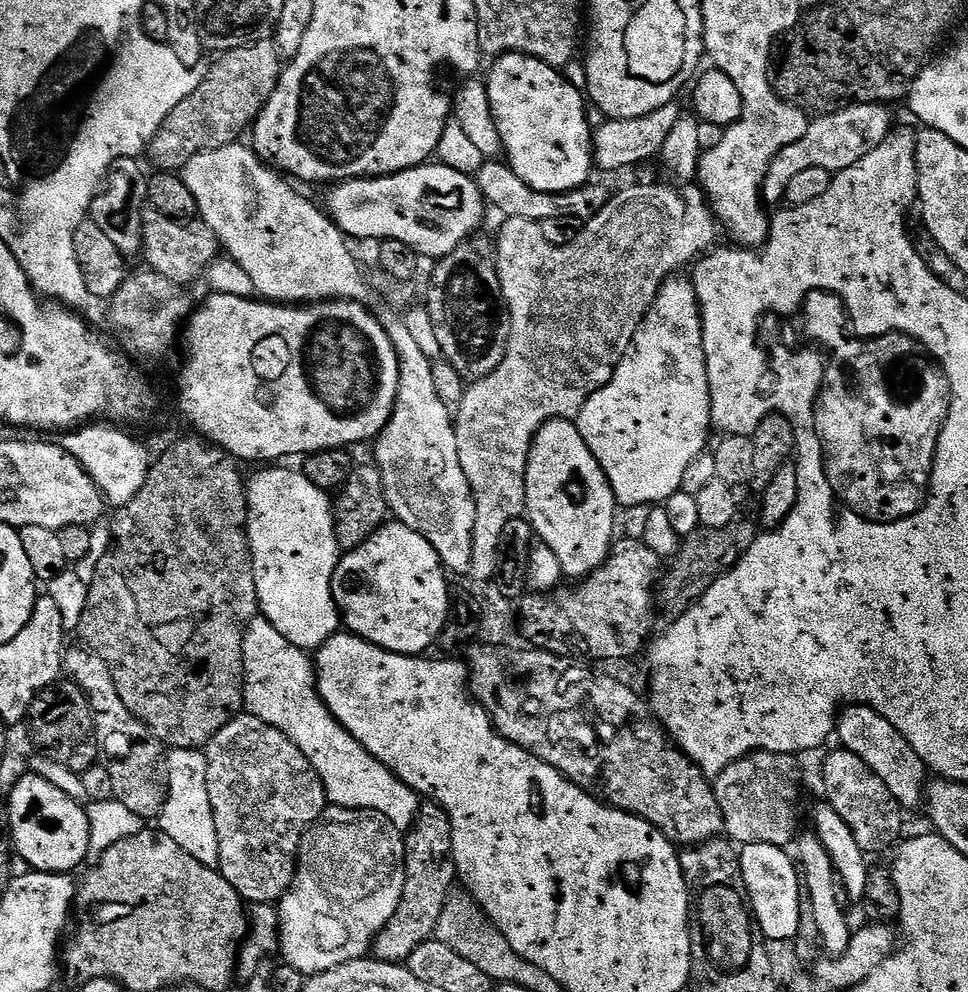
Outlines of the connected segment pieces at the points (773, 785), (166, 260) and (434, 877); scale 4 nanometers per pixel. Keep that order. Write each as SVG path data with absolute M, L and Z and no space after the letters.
M749 752L742 759L728 764L714 780L727 839L740 846L770 843L787 849L798 832L796 799L800 796L800 784L802 775L797 757L787 752Z
M148 210L143 213L142 227L144 229L142 256L143 259L148 259L147 267L162 274L162 278L170 278L170 282L188 286L191 285L191 280L199 281L221 251L220 241L199 218L172 220L160 212Z
M443 814L421 815L410 832L410 851L406 860L404 893L398 910L372 941L371 955L387 964L404 964L422 942L433 939L444 900L457 883L456 864L452 861L452 828Z

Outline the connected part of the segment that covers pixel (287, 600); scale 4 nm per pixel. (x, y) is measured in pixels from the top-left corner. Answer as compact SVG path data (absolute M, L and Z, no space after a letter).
M264 466L246 484L248 493L248 548L252 551L252 569L259 615L267 618L278 634L291 645L307 652L317 648L336 634L340 628L339 609L332 597L334 570L340 564L342 548L336 545L337 533L324 524L324 511L328 504L324 500L326 492L310 482L303 471L284 466Z

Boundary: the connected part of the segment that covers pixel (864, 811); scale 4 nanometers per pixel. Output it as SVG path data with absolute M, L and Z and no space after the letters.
M837 747L837 752L829 751L825 758L824 775L822 784L826 795L826 803L829 804L846 822L850 828L858 846L865 854L872 854L875 848L884 848L891 842L892 836L900 832L900 815L902 809L900 803L893 798L890 790L886 790L886 782L878 778L847 748Z

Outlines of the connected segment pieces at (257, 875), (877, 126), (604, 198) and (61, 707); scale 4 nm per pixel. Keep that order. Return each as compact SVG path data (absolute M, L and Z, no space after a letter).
M235 716L225 728L218 730L215 738L208 741L206 755L206 786L220 851L218 871L230 886L234 886L241 900L275 905L292 886L302 834L324 813L326 797L322 782L306 754L302 754L302 750L298 750L282 730L262 722L257 716Z
M856 104L825 116L815 117L809 123L806 134L798 142L786 146L786 150L779 152L768 167L768 173L764 175L763 199L769 205L781 203L790 178L795 178L805 170L826 169L835 174L861 161L891 132L888 110L885 105L880 104Z
M485 162L478 168L474 179L476 185L480 187L480 193L484 196L485 201L491 207L493 204L504 218L517 216L539 222L544 219L569 216L587 222L596 213L601 212L608 205L610 199L610 192L595 182L589 182L582 188L575 188L573 192L539 192L526 186L526 182L522 182L522 178L518 178L518 174L514 174L514 170L504 162Z
M57 682L36 693L36 701L30 706L26 717L26 731L31 736L31 747L39 755L61 763L70 771L86 773L98 755L91 708L82 690L73 682Z

